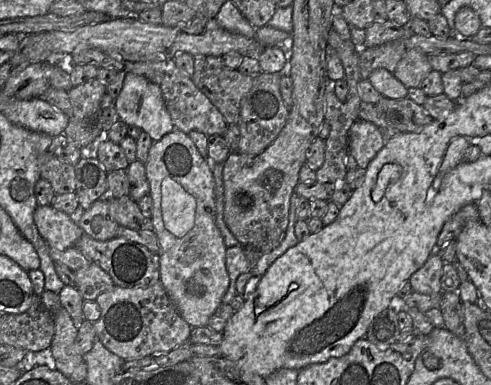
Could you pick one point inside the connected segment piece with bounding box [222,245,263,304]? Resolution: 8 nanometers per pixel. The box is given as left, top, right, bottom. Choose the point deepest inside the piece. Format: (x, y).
(239, 260)

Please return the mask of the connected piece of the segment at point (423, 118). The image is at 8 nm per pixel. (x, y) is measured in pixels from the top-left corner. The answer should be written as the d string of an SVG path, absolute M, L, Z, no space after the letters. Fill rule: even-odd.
M382 97L375 105L382 111L388 125L399 132L417 132L434 120L422 105L407 97Z

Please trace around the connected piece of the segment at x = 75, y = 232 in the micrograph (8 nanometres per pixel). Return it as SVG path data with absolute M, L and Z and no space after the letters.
M51 205L35 209L34 223L48 246L58 250L76 247L77 241L84 234L76 222L76 216L70 216Z

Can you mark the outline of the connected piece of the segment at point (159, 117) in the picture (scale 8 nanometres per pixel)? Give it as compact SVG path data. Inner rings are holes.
M125 74L115 107L121 122L141 128L154 142L175 130L159 86L143 76Z

